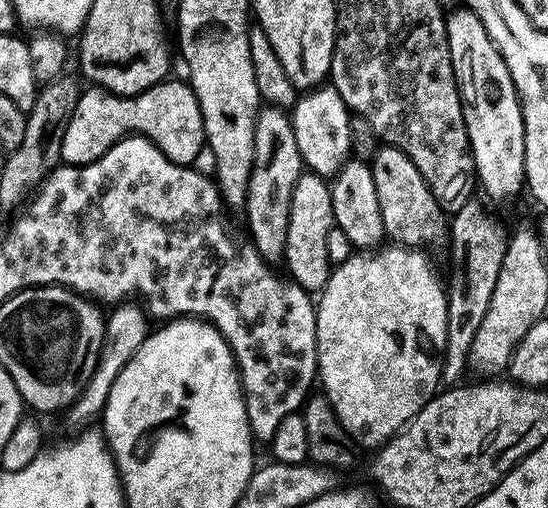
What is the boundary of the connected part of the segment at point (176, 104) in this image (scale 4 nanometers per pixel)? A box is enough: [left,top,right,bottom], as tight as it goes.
[62,80,207,167]

